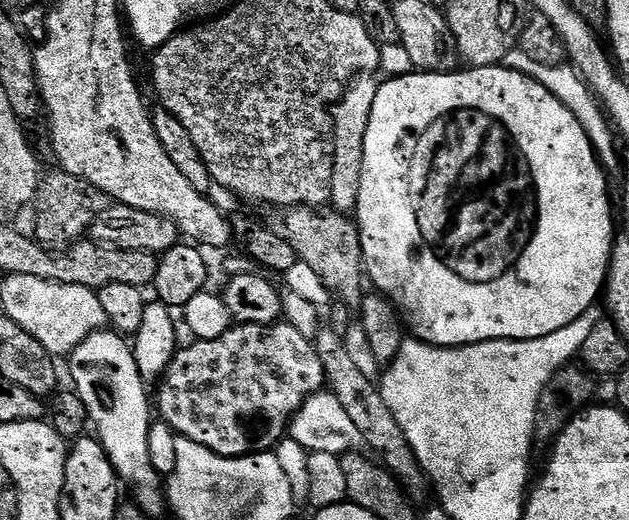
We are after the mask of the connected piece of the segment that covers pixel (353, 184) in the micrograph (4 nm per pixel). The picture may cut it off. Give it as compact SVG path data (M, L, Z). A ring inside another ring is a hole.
M364 72L351 80L343 97L333 107L329 125L333 140L333 180L330 205L340 214L354 215L359 209L361 192L361 168L365 164L365 132L369 132L369 112L373 112L373 100L381 85L370 73Z

